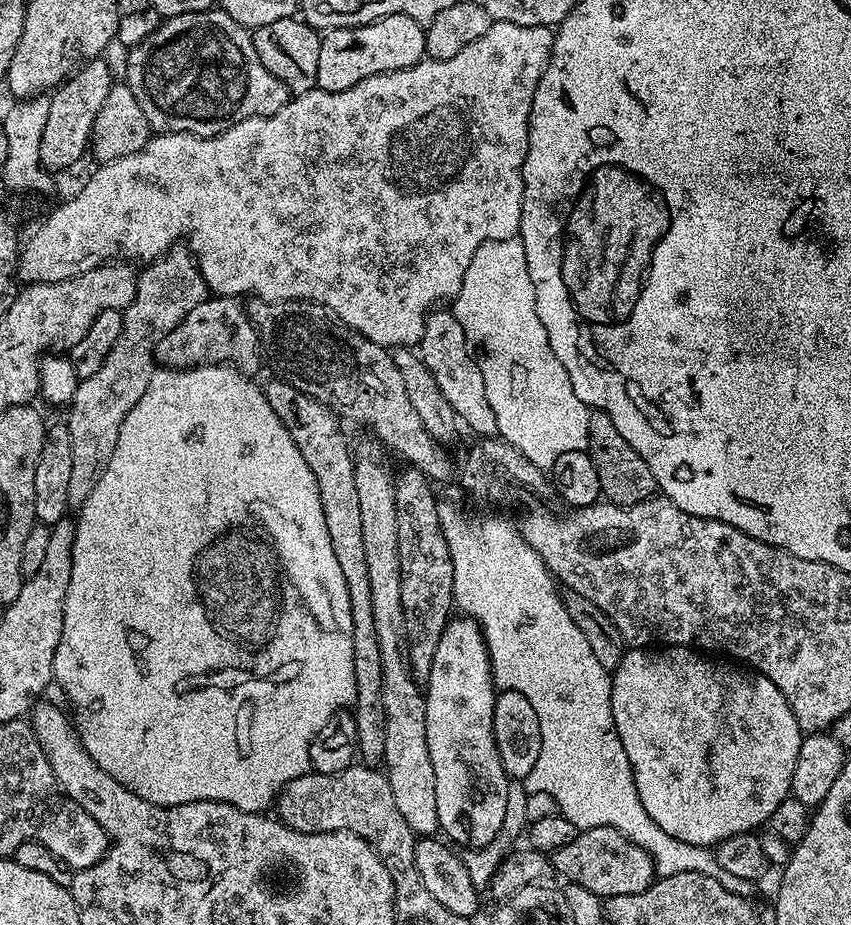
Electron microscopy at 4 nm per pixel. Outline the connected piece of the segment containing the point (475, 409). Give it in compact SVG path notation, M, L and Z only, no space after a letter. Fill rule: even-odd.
M440 306L428 313L422 338L418 345L421 362L434 374L434 382L438 382L438 390L450 402L457 417L475 435L480 438L496 438L500 436L500 427L496 421L494 409L490 407L490 398L486 398L486 382L482 378L480 361L468 347L468 339L458 322L455 311Z

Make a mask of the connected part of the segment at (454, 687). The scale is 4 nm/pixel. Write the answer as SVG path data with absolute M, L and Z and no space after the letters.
M475 618L456 619L449 619L448 625L442 630L442 638L438 638L438 650L434 650L434 666L430 666L430 674L426 681L426 691L424 692L424 701L426 702L426 746L430 746L430 766L434 766L434 790L438 793L439 831L441 833L445 832L449 837L444 836L453 845L459 846L458 844L461 844L462 847L460 848L467 850L486 847L502 830L502 822L506 818L506 794L508 793L510 777L504 772L500 755L496 749L496 739L494 738L494 702L498 695L498 689L492 675L492 663L488 657L488 647L484 641L484 631L482 631Z

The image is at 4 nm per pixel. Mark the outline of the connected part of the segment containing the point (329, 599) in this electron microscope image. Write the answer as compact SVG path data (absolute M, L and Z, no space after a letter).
M202 364L202 365L200 365L200 367L198 367L198 368L165 368L165 367L163 367L163 366L160 366L160 367L157 367L157 368L156 368L156 369L155 369L155 371L153 371L153 373L152 373L152 377L151 377L151 378L150 378L150 386L146 386L146 394L142 394L142 398L138 398L138 406L134 406L134 410L130 410L130 414L126 414L126 422L122 422L122 430L118 430L118 446L114 446L114 455L112 455L112 457L110 457L110 462L109 462L109 463L108 463L108 464L107 464L107 465L106 465L106 470L105 470L105 472L103 472L103 474L102 474L102 478L98 478L98 486L94 486L94 490L93 490L93 491L92 491L92 493L91 493L91 494L90 494L90 498L86 498L86 502L85 502L85 503L84 503L84 504L81 504L81 505L79 505L79 508L78 508L78 512L80 512L80 517L78 517L78 518L77 518L77 517L75 517L75 520L74 520L74 523L75 523L75 525L76 525L76 533L75 533L75 534L74 534L74 554L73 554L73 555L72 555L72 569L71 569L71 570L70 570L70 590L66 590L66 610L65 610L65 611L64 611L64 621L63 621L63 622L62 622L62 638L61 638L61 639L60 639L60 641L59 641L59 642L58 642L58 650L57 650L57 651L56 651L56 653L55 653L55 654L54 654L54 670L53 670L53 671L52 671L52 675L53 675L53 677L54 677L54 680L55 680L55 683L56 683L56 684L57 684L57 685L58 685L58 684L59 684L59 683L60 683L60 688L61 688L61 690L62 690L62 691L64 691L64 692L65 692L65 694L66 694L66 695L68 695L68 700L69 700L69 702L70 702L70 703L72 703L72 704L73 704L73 706L74 706L74 707L76 707L76 716L75 716L75 712L74 712L74 723L75 723L75 725L76 725L76 731L77 731L77 732L79 732L79 733L80 733L80 741L82 741L82 743L84 743L84 745L85 745L85 746L86 746L86 750L87 750L87 751L88 751L88 753L89 753L89 754L90 754L90 758L94 758L94 762L95 762L95 763L96 763L96 764L97 764L97 765L98 765L98 767L100 767L100 768L101 768L101 769L102 769L102 770L106 770L106 774L110 774L110 775L111 775L111 776L112 776L112 777L114 777L114 778L115 778L115 780L116 780L116 781L117 781L117 782L118 782L118 783L120 783L120 784L124 784L124 785L125 785L125 786L127 786L127 788L129 788L129 790L130 790L130 791L131 791L131 792L133 792L133 793L134 793L134 794L138 794L138 798L142 798L142 799L143 799L143 800L145 800L145 801L146 801L146 802L150 802L150 803L151 803L151 804L160 804L160 805L161 805L161 806L163 806L163 807L164 807L164 808L169 808L169 807L170 807L170 806L174 806L174 805L175 805L175 804L185 804L185 803L186 803L186 802L202 802L202 801L203 801L203 800L221 800L221 801L222 801L222 802L226 802L226 803L227 803L227 804L229 804L229 805L230 805L230 806L234 806L234 807L235 807L235 808L237 808L237 809L238 809L238 810L246 810L246 811L247 811L247 812L258 812L258 813L261 813L261 814L264 814L264 813L267 813L267 812L268 812L268 811L269 811L269 809L271 809L271 808L272 808L272 807L273 807L273 805L275 805L275 803L276 803L276 797L277 797L277 796L279 796L279 795L280 795L280 791L282 791L282 789L283 789L283 788L285 788L285 786L287 786L287 785L288 785L288 784L289 784L289 783L290 783L290 782L294 782L294 778L298 778L298 777L299 777L299 776L305 776L305 774L306 774L306 773L307 773L307 772L309 772L309 771L310 771L310 769L311 769L311 767L312 767L312 763L311 763L311 762L310 762L310 742L311 742L311 741L312 741L312 739L313 739L313 738L314 738L314 734L318 734L318 730L322 730L322 726L326 726L326 722L330 722L330 718L331 718L331 717L332 717L332 716L333 716L333 715L334 715L334 713L336 713L336 712L338 712L338 711L341 711L341 710L344 710L344 709L347 709L347 708L348 708L348 707L349 707L349 706L352 706L352 705L355 705L355 703L356 703L356 683L355 683L355 682L354 682L354 638L353 638L353 637L352 637L352 619L351 619L351 618L350 618L350 594L349 594L349 593L348 593L348 591L347 591L347 590L346 590L346 578L342 578L342 566L338 566L338 558L336 558L336 557L335 557L335 556L334 556L334 546L332 546L332 545L331 545L331 544L330 544L330 530L326 530L326 514L322 514L322 513L320 513L320 509L321 509L321 508L322 508L322 498L321 498L321 497L320 497L320 491L319 491L319 490L318 490L318 482L316 482L316 481L314 481L314 480L312 480L312 477L313 477L313 476L314 476L314 473L313 473L313 471L311 471L311 470L310 470L310 466L306 466L306 465L305 465L305 464L306 464L306 458L302 458L302 457L301 457L301 456L302 456L302 453L301 453L301 452L299 452L299 451L298 451L298 450L297 450L297 449L296 449L296 447L295 447L295 446L294 446L294 438L290 438L290 430L286 430L286 426L282 426L282 418L278 418L278 417L277 417L277 416L274 416L274 415L272 415L272 411L271 411L271 410L270 410L270 402L269 402L269 401L268 401L268 397L267 397L267 395L266 395L266 392L265 392L265 389L264 389L264 388L263 388L263 387L261 387L261 385L260 385L260 388L259 388L259 386L258 386L258 385L256 385L256 384L255 384L255 383L256 383L256 382L257 382L257 381L256 381L256 380L255 380L255 379L252 379L252 378L249 378L249 377L246 377L246 376L243 376L243 374L242 374L242 373L241 373L241 372L238 372L238 371L236 371L236 369L235 369L235 368L233 368L233 367L231 367L231 366L225 366L225 365L222 365L222 364Z

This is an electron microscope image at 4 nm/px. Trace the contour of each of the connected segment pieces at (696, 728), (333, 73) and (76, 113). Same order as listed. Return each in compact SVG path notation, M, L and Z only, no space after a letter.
M660 646L655 650L629 647L615 671L611 673L614 726L618 730L618 738L622 738L622 750L626 750L626 758L630 758L634 786L638 790L638 798L642 798L646 814L654 818L654 822L658 822L658 826L662 826L666 834L703 848L712 848L734 834L752 832L759 824L767 825L770 814L774 814L774 809L778 807L778 802L782 802L792 791L794 762L798 762L798 750L802 739L800 727L786 698L782 698L778 686L774 686L770 678L760 675L759 672L733 666L731 663L715 664L712 660L715 659L699 651L679 646Z
M406 14L384 16L357 28L329 28L321 35L318 50L316 87L323 92L350 90L358 82L383 72L393 72L419 64L425 59L425 25Z
M93 58L81 63L72 75L59 85L50 96L50 112L41 136L41 166L48 173L57 174L72 168L84 152L89 151L92 139L94 118L98 118L98 110L102 110L102 102L106 102L106 94L110 94L114 83L112 68L104 58Z

